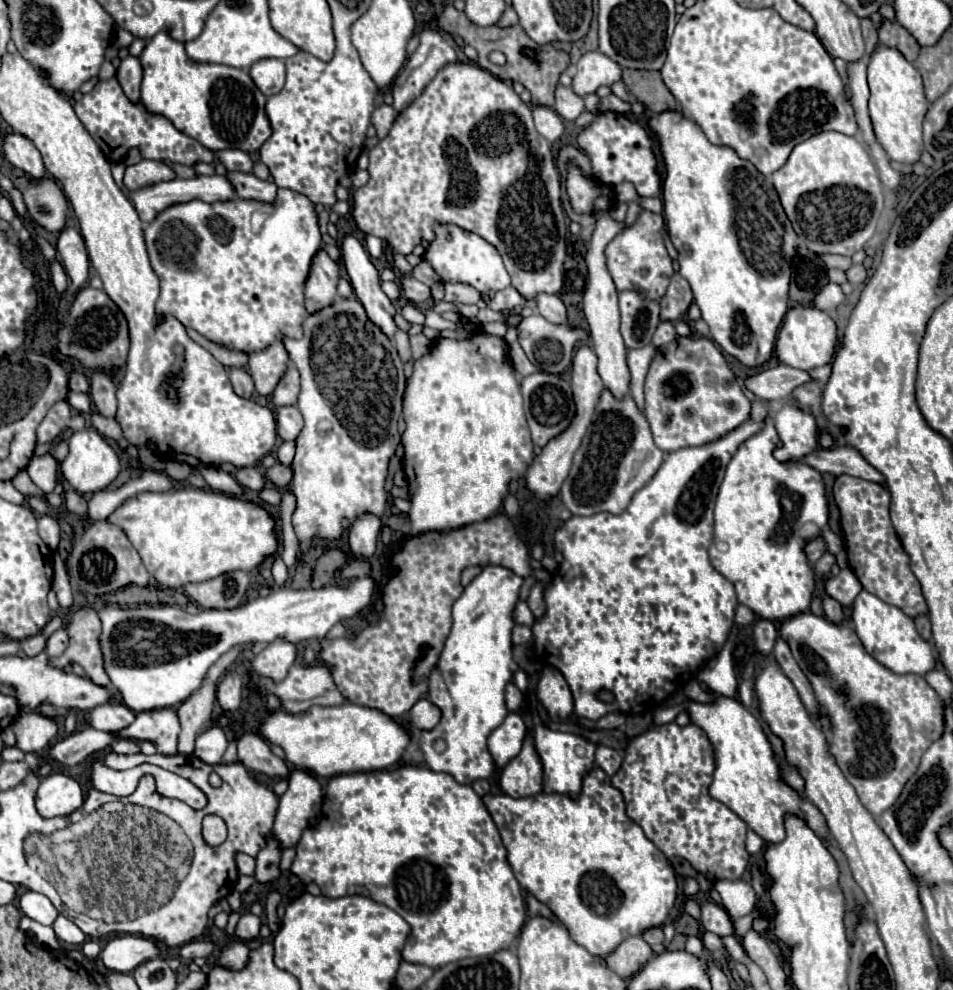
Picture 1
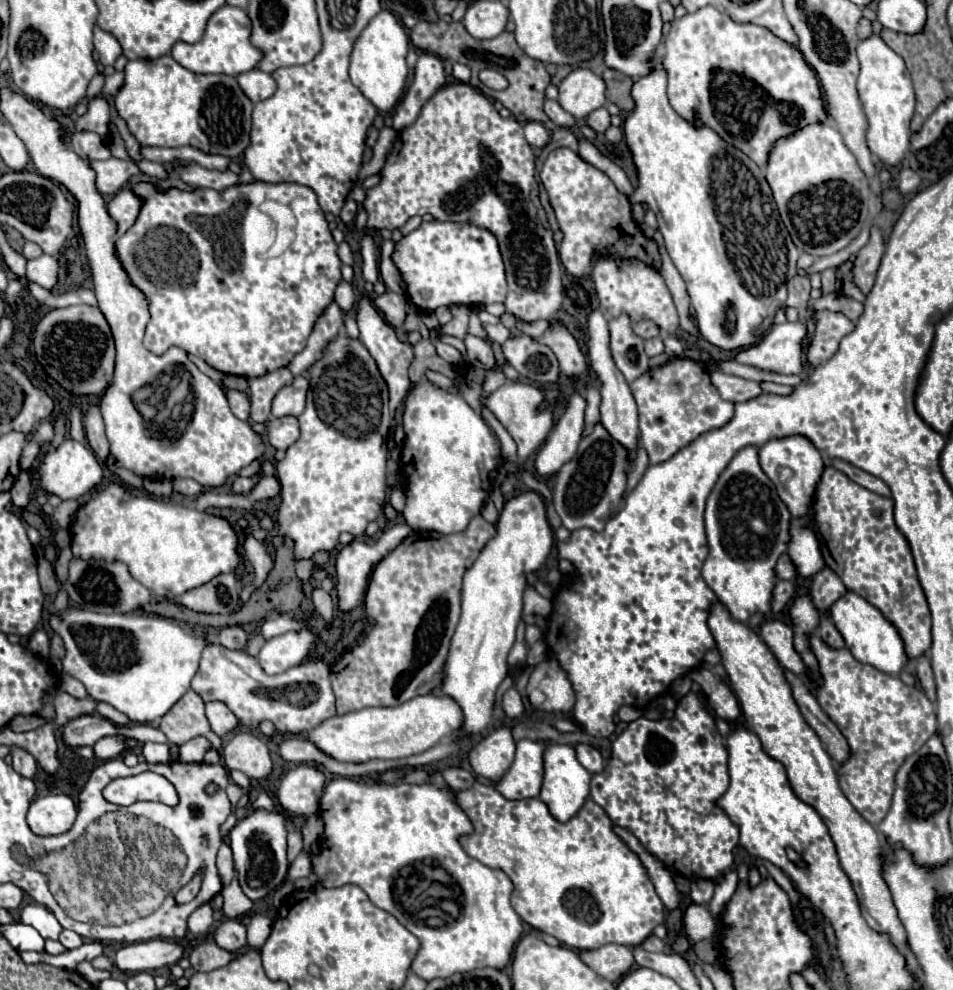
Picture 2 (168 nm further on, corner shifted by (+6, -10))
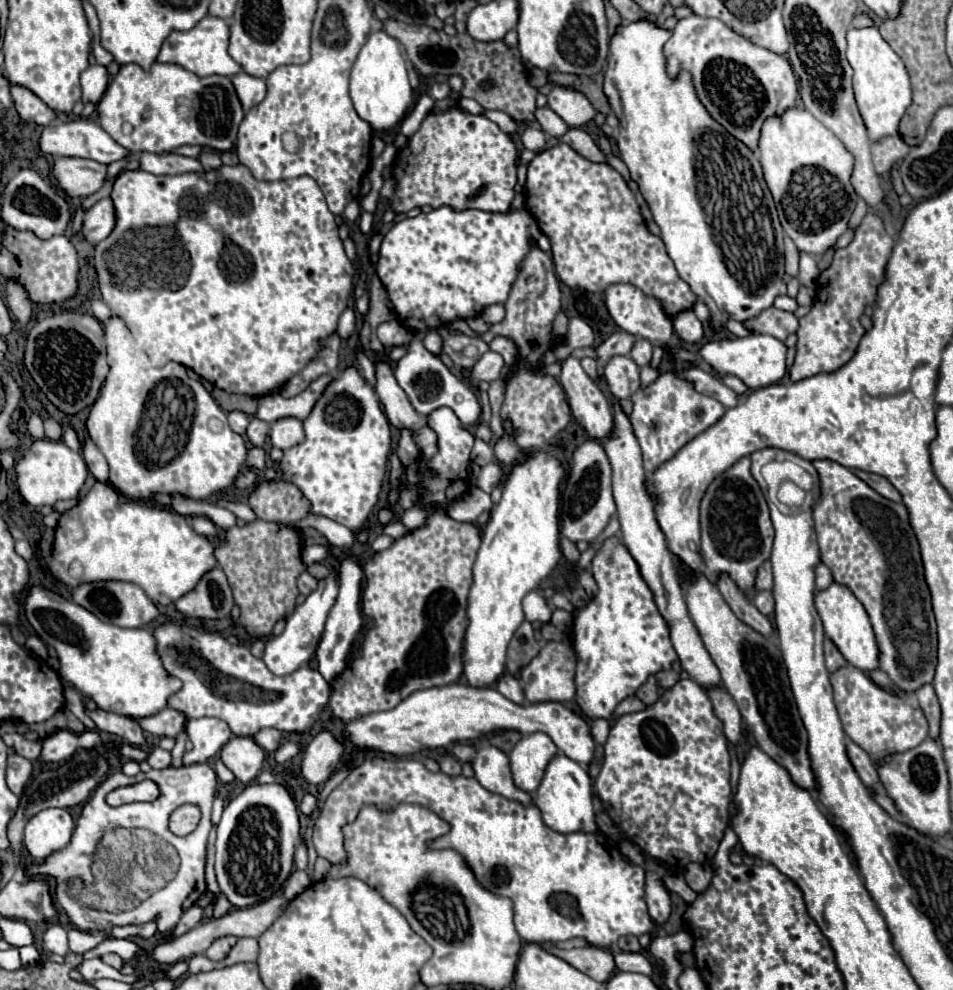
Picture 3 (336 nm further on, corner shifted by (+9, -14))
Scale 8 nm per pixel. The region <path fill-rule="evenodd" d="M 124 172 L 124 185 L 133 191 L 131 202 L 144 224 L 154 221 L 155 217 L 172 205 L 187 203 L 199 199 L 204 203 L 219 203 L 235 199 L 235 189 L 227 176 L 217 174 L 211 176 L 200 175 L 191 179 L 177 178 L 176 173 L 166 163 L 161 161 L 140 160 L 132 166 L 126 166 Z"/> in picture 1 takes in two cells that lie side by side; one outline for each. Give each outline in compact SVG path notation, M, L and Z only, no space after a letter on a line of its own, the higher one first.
M140 160L125 168L123 183L130 191L138 191L142 187L177 178L176 173L161 161Z
M217 174L211 176L200 175L191 179L174 178L173 181L158 182L156 185L142 187L138 191L133 191L131 202L144 224L154 221L155 217L162 213L162 210L168 209L172 205L187 203L199 199L204 203L219 203L235 199L235 189L231 186L231 181L227 176Z

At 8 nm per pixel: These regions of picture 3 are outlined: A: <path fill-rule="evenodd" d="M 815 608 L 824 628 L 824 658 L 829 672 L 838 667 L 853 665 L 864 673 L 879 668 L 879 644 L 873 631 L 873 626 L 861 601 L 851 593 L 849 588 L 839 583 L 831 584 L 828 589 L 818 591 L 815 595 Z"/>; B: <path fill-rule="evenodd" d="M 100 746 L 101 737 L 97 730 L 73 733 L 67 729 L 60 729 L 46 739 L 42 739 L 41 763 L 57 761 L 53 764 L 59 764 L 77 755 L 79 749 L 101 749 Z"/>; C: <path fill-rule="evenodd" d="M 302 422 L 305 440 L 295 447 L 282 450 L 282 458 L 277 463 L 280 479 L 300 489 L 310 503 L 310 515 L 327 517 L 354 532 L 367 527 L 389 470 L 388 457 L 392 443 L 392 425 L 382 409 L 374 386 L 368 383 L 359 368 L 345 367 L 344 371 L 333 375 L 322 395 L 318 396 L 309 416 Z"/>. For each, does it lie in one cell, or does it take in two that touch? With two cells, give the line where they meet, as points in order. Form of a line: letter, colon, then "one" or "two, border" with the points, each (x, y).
A: two, border (825, 636), (841, 653), (847, 664)
B: one
C: one

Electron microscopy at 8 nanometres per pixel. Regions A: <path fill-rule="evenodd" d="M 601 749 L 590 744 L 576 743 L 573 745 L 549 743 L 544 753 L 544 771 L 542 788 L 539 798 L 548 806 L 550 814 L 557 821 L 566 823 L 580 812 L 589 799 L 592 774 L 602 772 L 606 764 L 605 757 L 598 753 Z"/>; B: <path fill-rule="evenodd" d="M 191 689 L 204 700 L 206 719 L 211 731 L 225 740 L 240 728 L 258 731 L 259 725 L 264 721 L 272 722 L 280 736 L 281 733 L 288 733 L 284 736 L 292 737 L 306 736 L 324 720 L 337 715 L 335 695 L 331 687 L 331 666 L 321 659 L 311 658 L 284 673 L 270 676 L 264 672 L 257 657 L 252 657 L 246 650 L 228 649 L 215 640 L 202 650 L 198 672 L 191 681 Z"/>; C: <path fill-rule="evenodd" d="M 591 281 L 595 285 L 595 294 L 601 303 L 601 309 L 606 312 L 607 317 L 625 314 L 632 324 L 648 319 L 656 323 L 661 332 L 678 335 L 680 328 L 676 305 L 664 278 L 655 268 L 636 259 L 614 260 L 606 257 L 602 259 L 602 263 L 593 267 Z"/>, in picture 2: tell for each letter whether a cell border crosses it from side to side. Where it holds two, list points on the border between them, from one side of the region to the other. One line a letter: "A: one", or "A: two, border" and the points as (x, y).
A: two, border (572, 745), (575, 757), (591, 774)
B: two, border (205, 704), (210, 701), (220, 700), (235, 716), (241, 727)
C: one

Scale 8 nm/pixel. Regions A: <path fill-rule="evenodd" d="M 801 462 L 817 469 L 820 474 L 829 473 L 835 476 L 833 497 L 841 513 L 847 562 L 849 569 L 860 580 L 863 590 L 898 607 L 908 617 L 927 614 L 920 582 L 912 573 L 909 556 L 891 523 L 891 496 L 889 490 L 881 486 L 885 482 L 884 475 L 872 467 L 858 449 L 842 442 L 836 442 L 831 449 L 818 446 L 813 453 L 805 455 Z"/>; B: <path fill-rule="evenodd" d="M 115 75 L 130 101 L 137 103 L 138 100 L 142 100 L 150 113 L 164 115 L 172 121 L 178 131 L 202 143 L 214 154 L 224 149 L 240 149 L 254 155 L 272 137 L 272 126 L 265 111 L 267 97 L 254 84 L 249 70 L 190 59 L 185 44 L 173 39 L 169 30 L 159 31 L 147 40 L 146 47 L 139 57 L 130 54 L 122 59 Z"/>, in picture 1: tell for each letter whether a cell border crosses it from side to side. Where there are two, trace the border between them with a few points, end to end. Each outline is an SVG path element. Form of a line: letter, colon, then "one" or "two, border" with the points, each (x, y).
A: two, border (835, 478), (840, 474), (849, 474), (881, 484)
B: two, border (139, 57), (142, 70), (140, 99)

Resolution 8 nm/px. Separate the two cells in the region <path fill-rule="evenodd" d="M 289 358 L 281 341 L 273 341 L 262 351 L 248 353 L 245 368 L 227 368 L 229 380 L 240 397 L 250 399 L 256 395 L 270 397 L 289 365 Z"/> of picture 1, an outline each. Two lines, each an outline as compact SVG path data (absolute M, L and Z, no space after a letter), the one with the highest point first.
M273 341L262 351L248 353L247 370L252 376L256 395L270 397L289 365L289 358L281 341Z
M246 367L227 368L227 372L229 373L231 385L237 395L245 399L256 397L254 381Z

